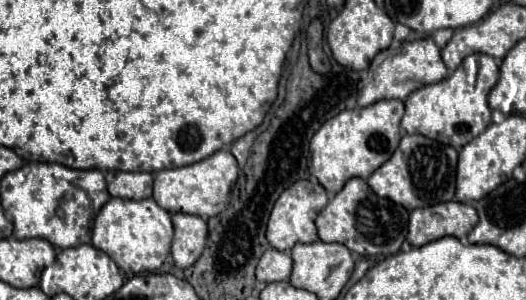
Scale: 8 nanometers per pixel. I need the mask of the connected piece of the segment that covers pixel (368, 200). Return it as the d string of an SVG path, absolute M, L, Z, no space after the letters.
M352 178L346 186L328 202L328 206L316 218L318 236L322 242L340 242L348 250L362 256L372 254L396 254L408 234L408 210L394 202L376 196L366 180Z

